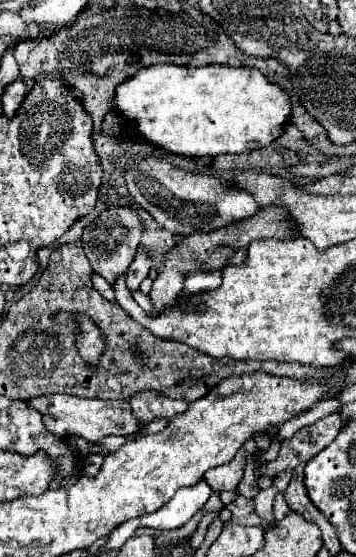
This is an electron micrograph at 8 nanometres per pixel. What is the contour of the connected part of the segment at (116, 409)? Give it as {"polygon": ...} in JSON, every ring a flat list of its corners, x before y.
{"polygon":[[43,395,37,399,29,399,29,405,39,409,43,413,43,423,47,423,47,429,51,429,51,433,61,437,79,435,95,443,109,435,131,437,141,431,141,425,133,417,131,405,127,401,91,401,91,399,67,397,67,395]]}

